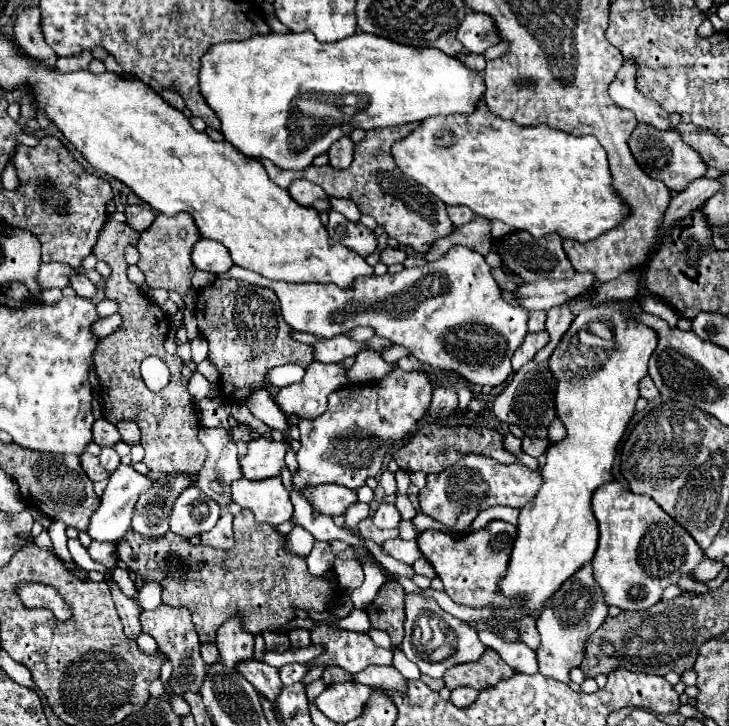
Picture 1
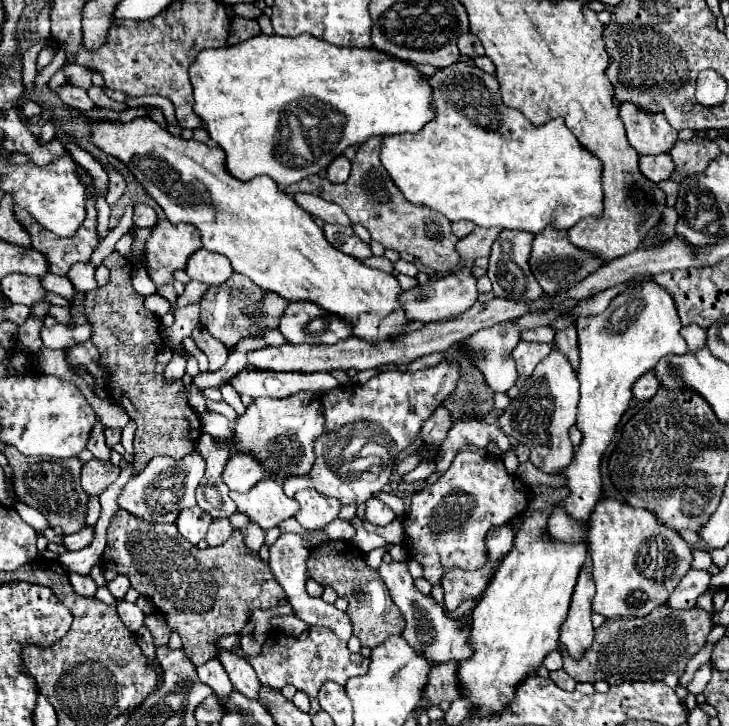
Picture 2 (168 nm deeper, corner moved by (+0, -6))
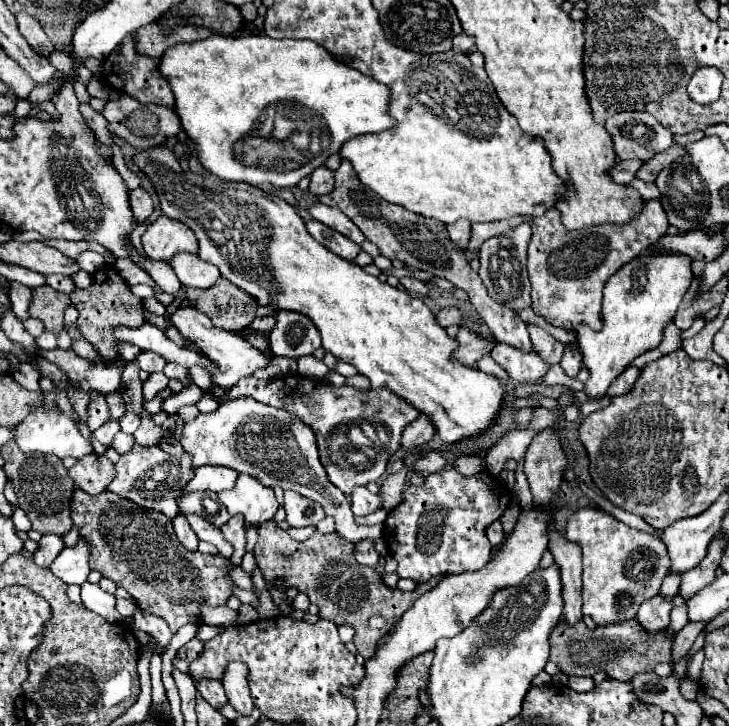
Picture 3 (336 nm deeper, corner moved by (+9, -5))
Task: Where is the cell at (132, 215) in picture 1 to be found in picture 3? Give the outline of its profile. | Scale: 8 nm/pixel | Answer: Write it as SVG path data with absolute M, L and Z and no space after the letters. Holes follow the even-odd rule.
M135 188L129 192L129 202L131 202L131 210L135 214L135 218L139 222L145 222L151 212L153 212L153 200L151 196L143 190L143 188Z

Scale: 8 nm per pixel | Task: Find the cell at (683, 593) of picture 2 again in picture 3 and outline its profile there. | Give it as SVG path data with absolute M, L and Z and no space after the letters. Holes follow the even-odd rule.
M653 596L651 600L647 600L639 606L635 620L647 632L659 632L669 626L669 614L671 614L671 600L665 600L661 596Z

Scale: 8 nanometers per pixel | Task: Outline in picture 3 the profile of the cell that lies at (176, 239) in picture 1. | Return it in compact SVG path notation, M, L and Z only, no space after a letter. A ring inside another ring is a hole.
M161 214L143 234L143 250L149 258L169 260L179 252L197 252L197 238L183 222Z

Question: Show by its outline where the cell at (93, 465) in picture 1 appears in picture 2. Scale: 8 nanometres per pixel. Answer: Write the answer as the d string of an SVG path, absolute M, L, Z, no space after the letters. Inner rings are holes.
M92 459L82 467L82 489L88 495L100 495L120 475L120 467Z

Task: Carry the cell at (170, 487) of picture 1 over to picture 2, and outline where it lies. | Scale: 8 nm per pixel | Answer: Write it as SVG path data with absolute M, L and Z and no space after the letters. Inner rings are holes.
M196 451L184 459L154 457L144 471L126 483L118 505L136 515L136 519L148 519L148 523L174 523L182 509L196 505L194 491L204 477L204 465L204 459Z

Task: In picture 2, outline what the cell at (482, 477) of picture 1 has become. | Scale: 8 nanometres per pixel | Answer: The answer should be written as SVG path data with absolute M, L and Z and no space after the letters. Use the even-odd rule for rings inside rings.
M460 451L436 483L426 485L412 497L412 509L404 519L406 547L412 559L422 563L424 579L434 585L448 569L480 569L486 563L486 531L516 519L526 507L526 487L506 471L500 457Z

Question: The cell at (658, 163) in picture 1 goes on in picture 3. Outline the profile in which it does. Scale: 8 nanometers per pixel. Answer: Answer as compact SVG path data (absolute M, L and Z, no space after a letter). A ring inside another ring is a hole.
M619 160L611 170L609 170L609 174L611 174L611 178L613 178L613 182L617 182L617 184L627 184L627 182L631 182L633 178L635 178L635 172L641 168L641 160Z

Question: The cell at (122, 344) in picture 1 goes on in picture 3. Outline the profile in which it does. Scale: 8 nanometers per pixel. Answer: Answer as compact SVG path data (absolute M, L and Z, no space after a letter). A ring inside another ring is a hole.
M111 266L101 268L95 276L93 276L93 284L85 290L75 290L71 292L71 302L75 304L75 308L79 310L79 318L77 318L77 326L83 334L83 338L87 342L91 342L101 356L109 362L109 364L125 364L123 358L119 358L115 346L119 344L113 336L113 328L115 326L129 326L129 328L139 328L145 318L143 318L143 310L141 310L141 300L129 290L127 282L119 276L119 272Z

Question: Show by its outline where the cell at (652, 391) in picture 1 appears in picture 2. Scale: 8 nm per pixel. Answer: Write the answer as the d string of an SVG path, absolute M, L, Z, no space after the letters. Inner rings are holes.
M648 371L646 375L642 375L642 377L634 383L634 387L632 387L634 397L636 397L638 401L648 401L648 399L652 399L652 397L656 395L658 385L660 385L660 383L658 383L654 371Z

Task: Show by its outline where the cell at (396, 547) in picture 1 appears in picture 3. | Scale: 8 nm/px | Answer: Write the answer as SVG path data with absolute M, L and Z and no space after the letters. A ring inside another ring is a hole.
M243 396L237 400L221 402L211 414L199 414L193 422L187 422L181 440L187 454L193 458L193 466L225 466L243 474L257 478L267 488L293 490L309 500L323 506L327 516L333 516L335 530L349 542L359 542L365 538L381 538L383 525L359 525L353 520L353 512L345 494L331 486L327 472L319 460L317 440L313 430L301 420L281 424L281 410L267 404L255 402L255 398Z

